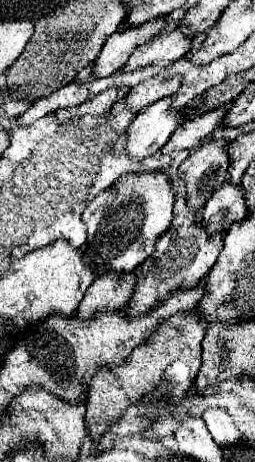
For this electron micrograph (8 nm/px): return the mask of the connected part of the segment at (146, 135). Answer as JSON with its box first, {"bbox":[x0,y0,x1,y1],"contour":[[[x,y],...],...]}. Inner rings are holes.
{"bbox":[127,95,187,161],"contour":[[[175,95],[163,97],[161,101],[143,109],[127,129],[127,153],[137,161],[159,151],[173,131],[187,121],[183,109],[173,109],[171,101]]]}

